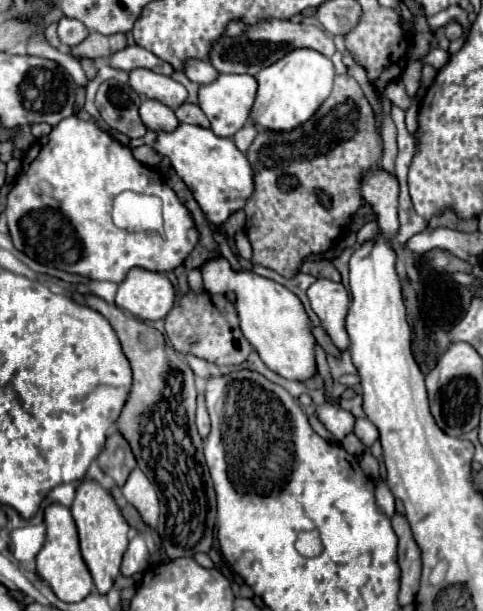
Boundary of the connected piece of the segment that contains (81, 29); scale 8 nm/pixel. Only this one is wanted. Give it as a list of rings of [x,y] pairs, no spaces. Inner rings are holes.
[[[62,17],[58,21],[58,35],[60,35],[60,41],[68,47],[76,47],[78,43],[82,43],[86,37],[88,37],[88,29],[84,27],[84,23],[80,23],[78,19],[68,19],[68,17]]]

